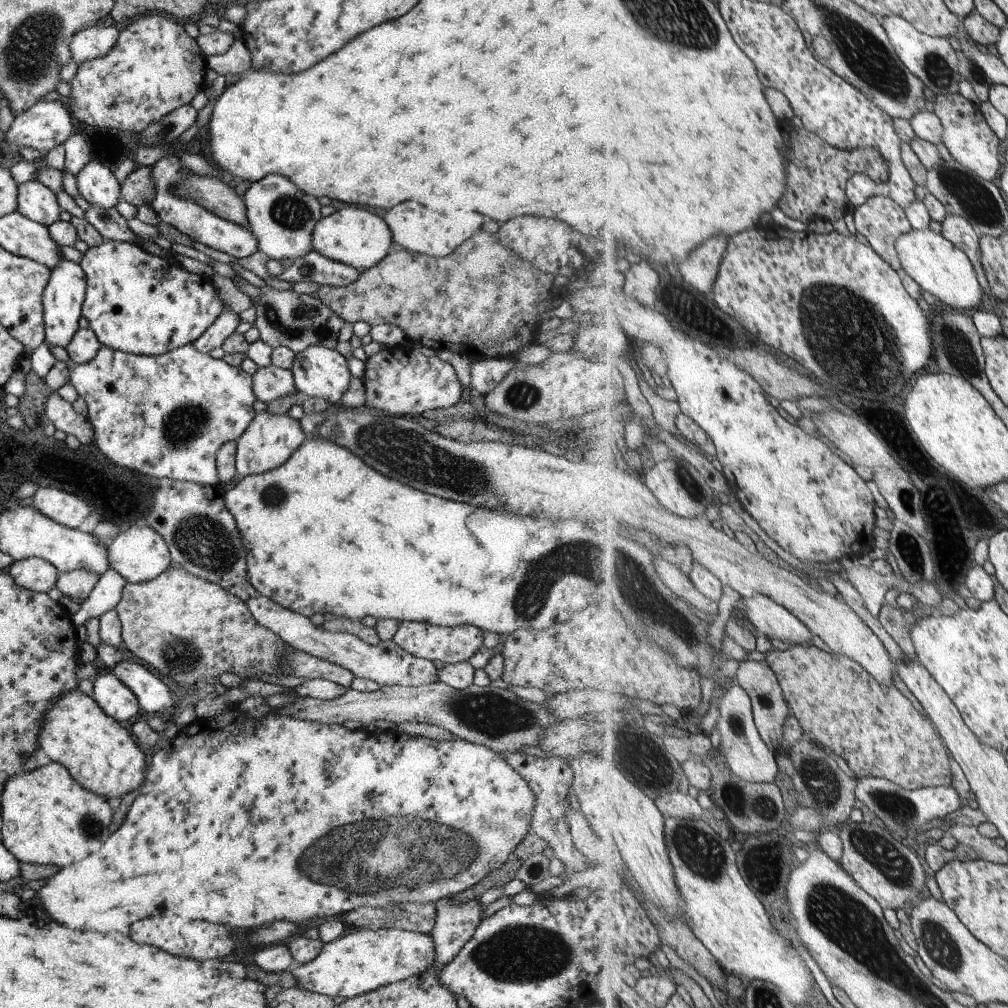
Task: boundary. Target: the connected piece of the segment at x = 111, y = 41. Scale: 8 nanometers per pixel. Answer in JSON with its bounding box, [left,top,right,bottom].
[69,25,119,64]

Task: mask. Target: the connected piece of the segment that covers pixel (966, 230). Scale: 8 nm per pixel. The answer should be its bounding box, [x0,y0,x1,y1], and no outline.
[941,215,992,292]

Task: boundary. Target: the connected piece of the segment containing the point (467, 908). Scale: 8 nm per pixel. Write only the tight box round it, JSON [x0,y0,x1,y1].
[430,897,486,970]

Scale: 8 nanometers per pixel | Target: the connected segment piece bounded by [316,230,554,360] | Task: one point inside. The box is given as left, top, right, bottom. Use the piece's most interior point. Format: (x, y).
(493, 314)

